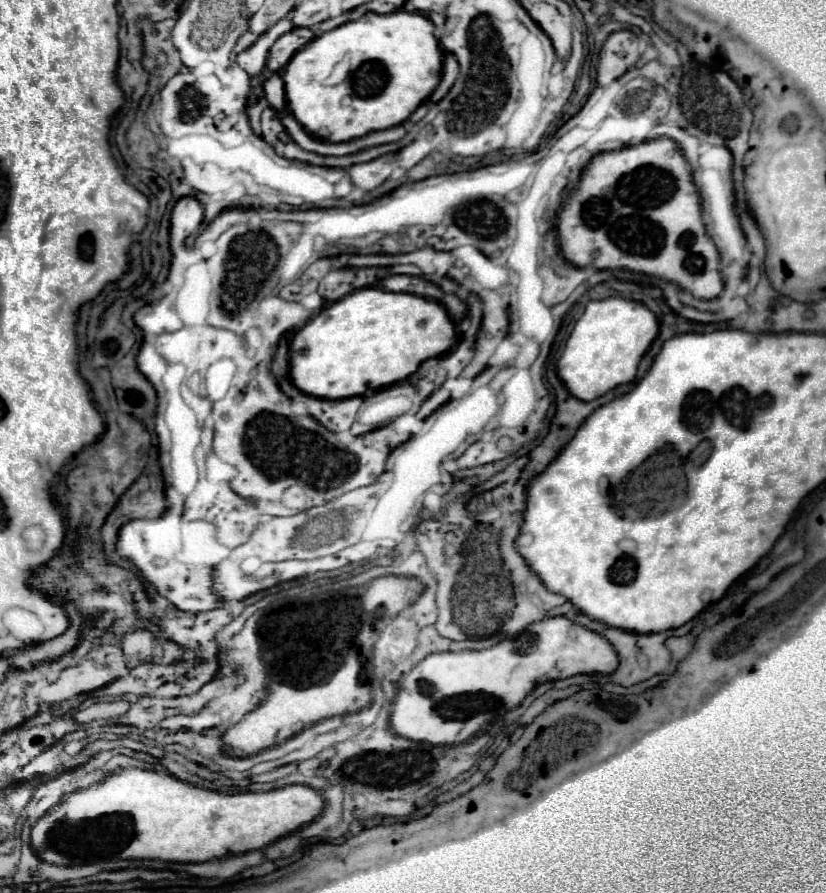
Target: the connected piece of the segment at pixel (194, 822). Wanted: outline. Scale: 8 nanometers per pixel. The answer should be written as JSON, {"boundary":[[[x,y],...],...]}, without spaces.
{"boundary":[[[117,769],[113,771],[111,775],[107,775],[101,783],[95,783],[91,787],[81,787],[81,789],[75,789],[71,791],[61,803],[53,805],[35,825],[29,823],[29,833],[27,839],[31,834],[31,849],[33,853],[41,859],[41,861],[47,861],[47,863],[55,863],[55,865],[85,865],[85,863],[93,863],[97,861],[99,863],[99,853],[101,853],[101,861],[111,861],[111,859],[159,859],[159,861],[179,861],[179,863],[203,863],[203,861],[211,861],[211,859],[219,859],[219,857],[225,857],[225,855],[237,855],[237,853],[247,853],[247,851],[255,851],[255,849],[263,849],[267,847],[269,843],[273,843],[275,839],[287,835],[287,833],[293,833],[297,831],[299,827],[311,823],[321,811],[323,811],[323,797],[307,787],[307,785],[287,785],[287,787],[281,787],[281,789],[273,789],[273,791],[267,791],[267,793],[235,793],[235,795],[225,795],[225,793],[217,793],[217,791],[209,791],[209,789],[201,789],[201,787],[195,787],[195,785],[189,785],[185,781],[179,781],[175,779],[173,775],[169,773],[157,773],[157,771],[147,771],[147,769]]]}

